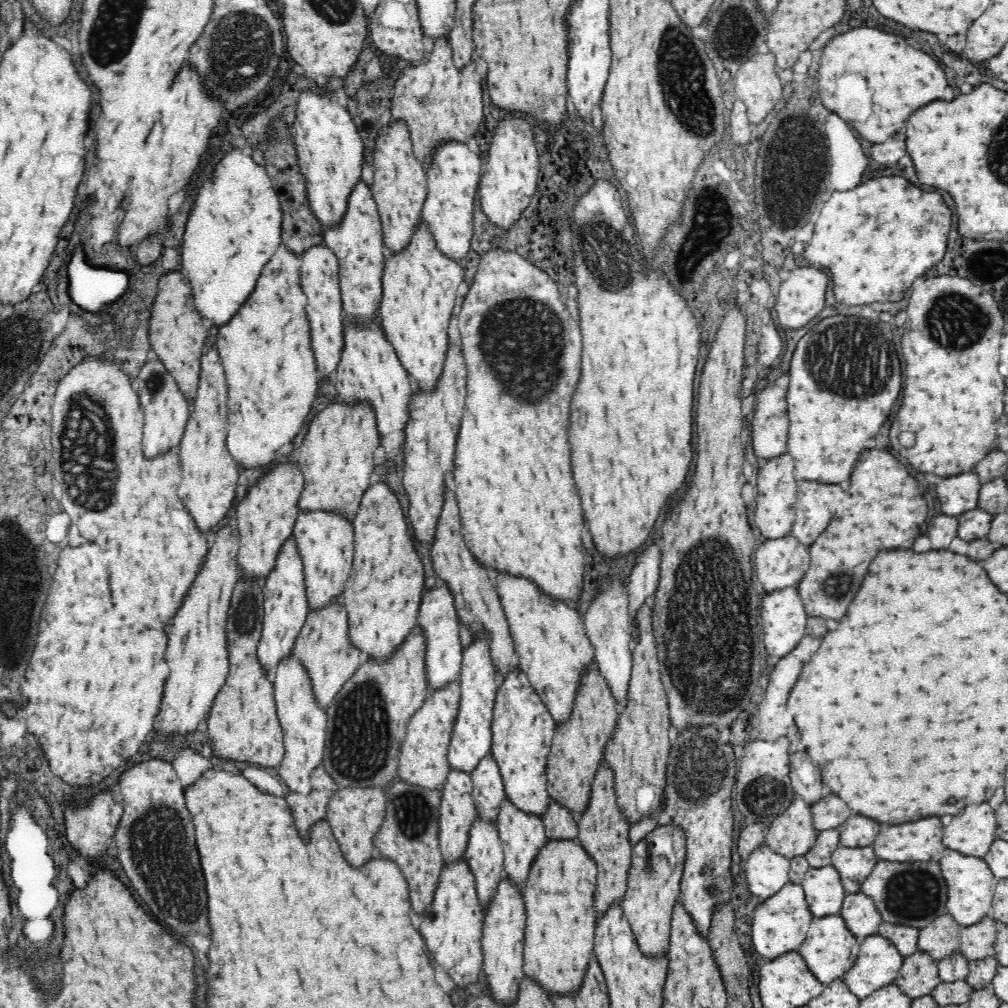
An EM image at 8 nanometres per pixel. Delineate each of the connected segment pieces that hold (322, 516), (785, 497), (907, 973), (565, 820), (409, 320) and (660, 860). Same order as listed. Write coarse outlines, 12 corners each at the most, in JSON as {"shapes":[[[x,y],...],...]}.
{"shapes":[[[302,509],[293,534],[311,611],[350,578],[354,525]],[[792,458],[761,462],[754,526],[791,534],[798,483]],[[918,950],[894,982],[911,999],[940,983],[937,961]],[[551,799],[542,815],[547,839],[578,836],[577,815]],[[421,217],[388,252],[377,317],[422,389],[441,373],[460,260]],[[686,833],[636,842],[621,900],[638,945],[666,953]]]}

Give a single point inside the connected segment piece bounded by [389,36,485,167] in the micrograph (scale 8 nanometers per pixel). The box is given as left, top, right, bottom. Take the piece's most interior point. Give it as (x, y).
(439, 101)

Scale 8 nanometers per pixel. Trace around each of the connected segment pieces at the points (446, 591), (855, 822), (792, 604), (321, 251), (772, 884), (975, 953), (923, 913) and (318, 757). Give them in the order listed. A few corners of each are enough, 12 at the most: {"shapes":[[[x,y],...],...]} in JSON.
{"shapes":[[[448,583],[424,592],[430,690],[458,678],[460,617]],[[852,816],[840,830],[840,846],[862,848],[876,840],[880,826]],[[796,587],[766,593],[766,652],[784,658],[809,620]],[[326,244],[302,256],[314,352],[332,379],[342,348],[339,262]],[[764,844],[744,859],[750,892],[766,901],[789,883],[791,859]],[[996,921],[960,927],[959,952],[970,961],[994,957]],[[880,860],[862,883],[882,922],[924,928],[946,910],[938,862]],[[294,652],[272,681],[284,731],[280,776],[310,788],[323,762],[328,712]]]}

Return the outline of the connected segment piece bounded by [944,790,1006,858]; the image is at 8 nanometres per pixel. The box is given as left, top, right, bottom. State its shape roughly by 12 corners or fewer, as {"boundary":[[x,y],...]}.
{"boundary":[[998,790],[990,802],[970,804],[944,826],[944,844],[983,858],[997,839]]}

